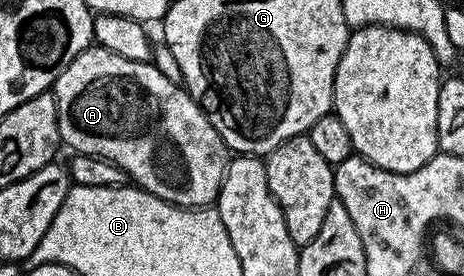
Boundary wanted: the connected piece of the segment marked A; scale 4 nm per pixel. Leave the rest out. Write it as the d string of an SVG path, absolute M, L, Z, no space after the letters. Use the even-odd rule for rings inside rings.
M90 45L83 53L79 53L79 57L75 57L71 61L71 65L67 65L67 69L63 69L63 73L59 73L59 77L53 82L51 94L57 98L57 116L59 117L61 142L66 148L70 147L70 152L78 155L96 155L99 159L114 163L116 167L125 171L126 176L136 186L149 191L163 201L172 203L174 207L195 208L216 204L217 195L221 191L221 186L225 180L225 171L229 168L231 152L219 137L219 133L211 125L211 121L202 113L200 105L192 99L184 86L180 83L167 81L167 77L163 77L163 73L159 73L159 69L153 66L152 62L131 61L127 57L119 57L119 53L111 53L102 47Z

